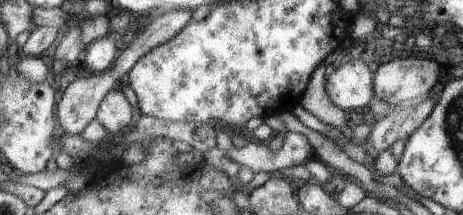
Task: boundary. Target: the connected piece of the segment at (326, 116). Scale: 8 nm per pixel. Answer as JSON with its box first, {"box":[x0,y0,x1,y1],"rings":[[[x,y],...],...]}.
{"box":[301,62,352,140],"rings":[[[324,62],[318,65],[310,79],[301,106],[318,120],[328,126],[336,127],[339,132],[352,140],[351,128],[348,125],[347,112],[342,110],[331,98],[327,91],[328,66]]]}

